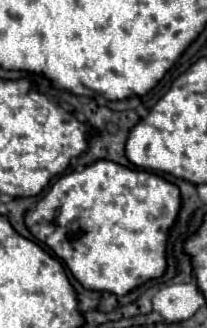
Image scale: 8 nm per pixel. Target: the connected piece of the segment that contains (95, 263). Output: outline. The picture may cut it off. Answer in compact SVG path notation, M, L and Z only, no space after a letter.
M96 160L80 172L60 176L40 198L34 210L24 214L26 228L34 238L54 250L64 260L72 276L88 290L106 290L116 296L128 294L136 286L158 278L166 270L164 248L166 228L172 228L180 210L180 190L162 176L146 170L130 170L110 160Z

